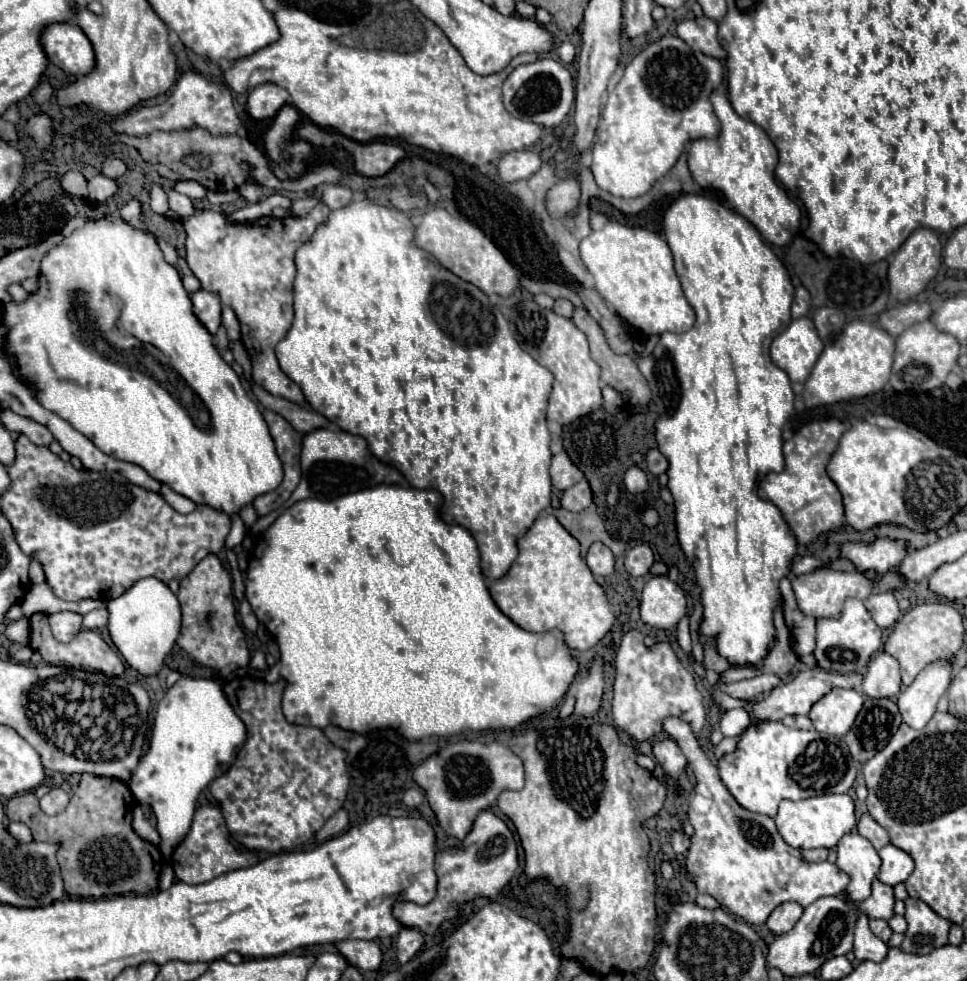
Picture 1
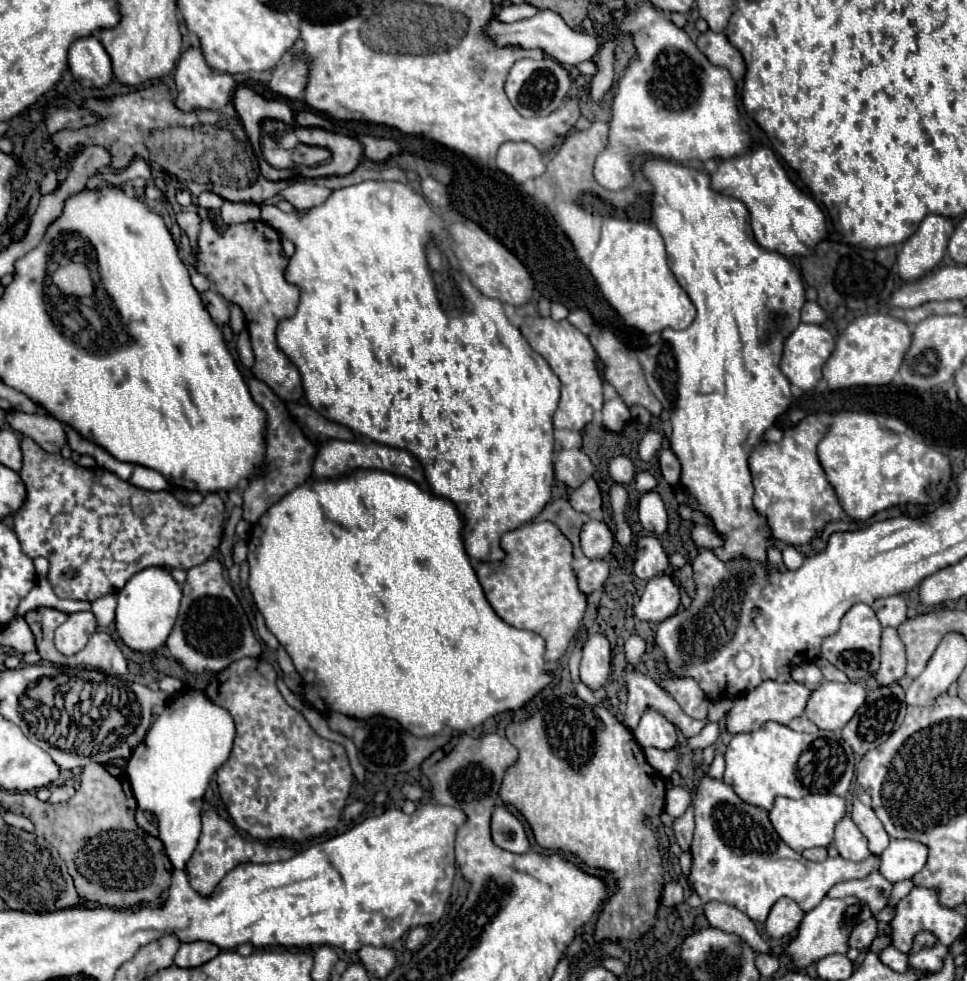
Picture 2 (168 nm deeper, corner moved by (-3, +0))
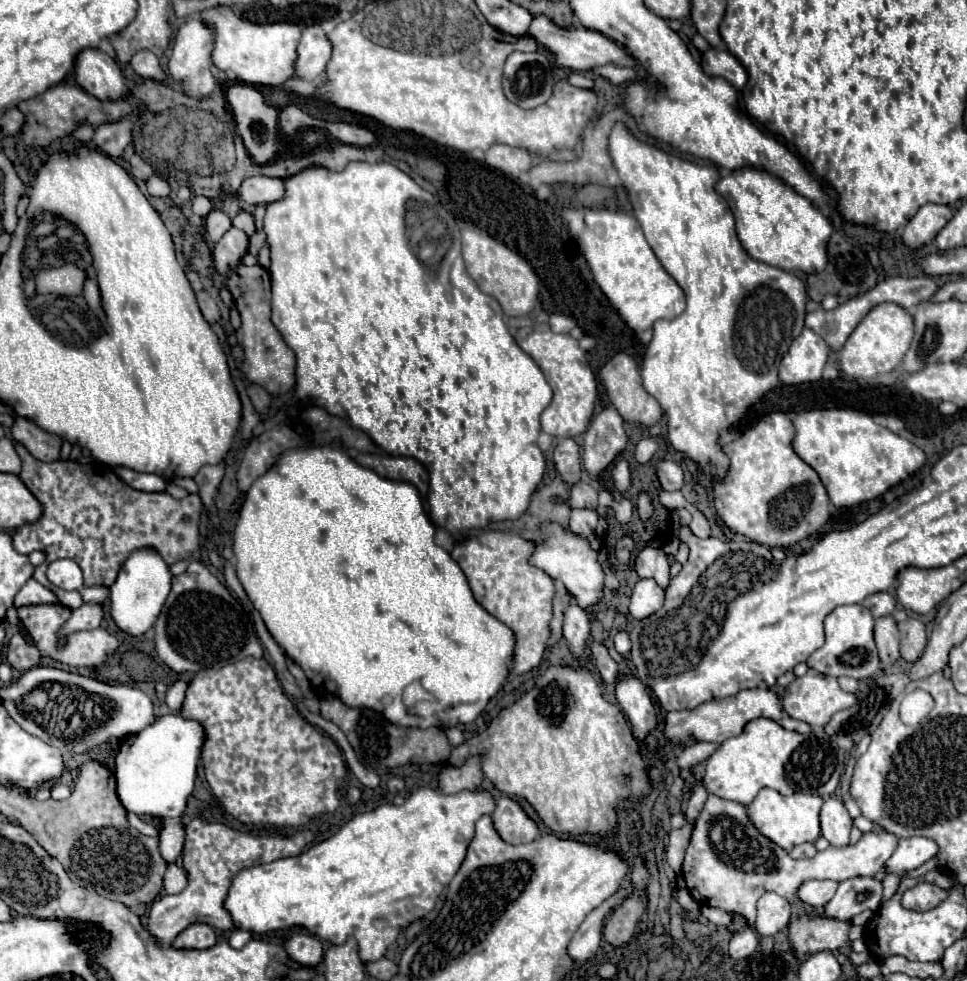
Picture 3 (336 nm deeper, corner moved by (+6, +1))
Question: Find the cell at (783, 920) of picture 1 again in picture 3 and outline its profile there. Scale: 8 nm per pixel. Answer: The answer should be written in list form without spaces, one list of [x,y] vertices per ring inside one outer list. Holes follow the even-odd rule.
[[[765,892],[757,900],[757,922],[755,930],[761,936],[773,936],[779,930],[785,930],[791,918],[791,904],[785,902],[779,894]]]

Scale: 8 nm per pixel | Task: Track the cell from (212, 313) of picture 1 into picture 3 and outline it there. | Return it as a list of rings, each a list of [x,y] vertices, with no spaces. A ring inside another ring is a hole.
[[[205,290],[197,292],[197,302],[199,302],[199,308],[201,308],[201,312],[203,312],[203,318],[205,318],[209,324],[219,322],[219,318],[221,318],[219,306],[217,306],[217,302],[215,302]]]

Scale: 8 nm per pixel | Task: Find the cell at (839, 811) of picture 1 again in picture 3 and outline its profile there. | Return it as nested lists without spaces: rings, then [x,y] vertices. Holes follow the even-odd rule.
[[[763,788],[757,798],[747,806],[747,816],[757,826],[757,830],[781,846],[785,852],[789,852],[793,846],[803,844],[803,842],[815,842],[821,834],[819,830],[819,810],[821,810],[823,798],[813,796],[813,794],[791,794],[791,796],[781,796],[777,790]]]

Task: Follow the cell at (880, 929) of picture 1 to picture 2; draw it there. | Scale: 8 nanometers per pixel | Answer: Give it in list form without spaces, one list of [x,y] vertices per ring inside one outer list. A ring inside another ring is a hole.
[[[870,917],[870,919],[866,919],[866,921],[862,921],[854,931],[852,931],[852,935],[850,935],[850,947],[854,947],[854,949],[868,949],[870,947],[870,943],[876,939],[876,935],[878,935],[878,921],[874,919],[874,917]]]

